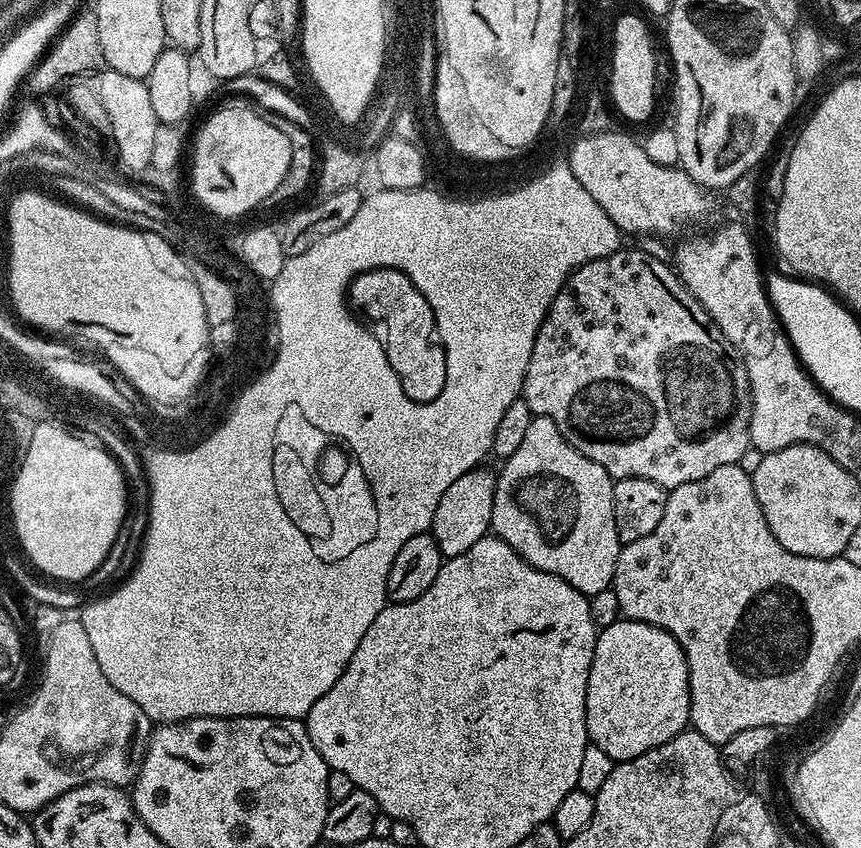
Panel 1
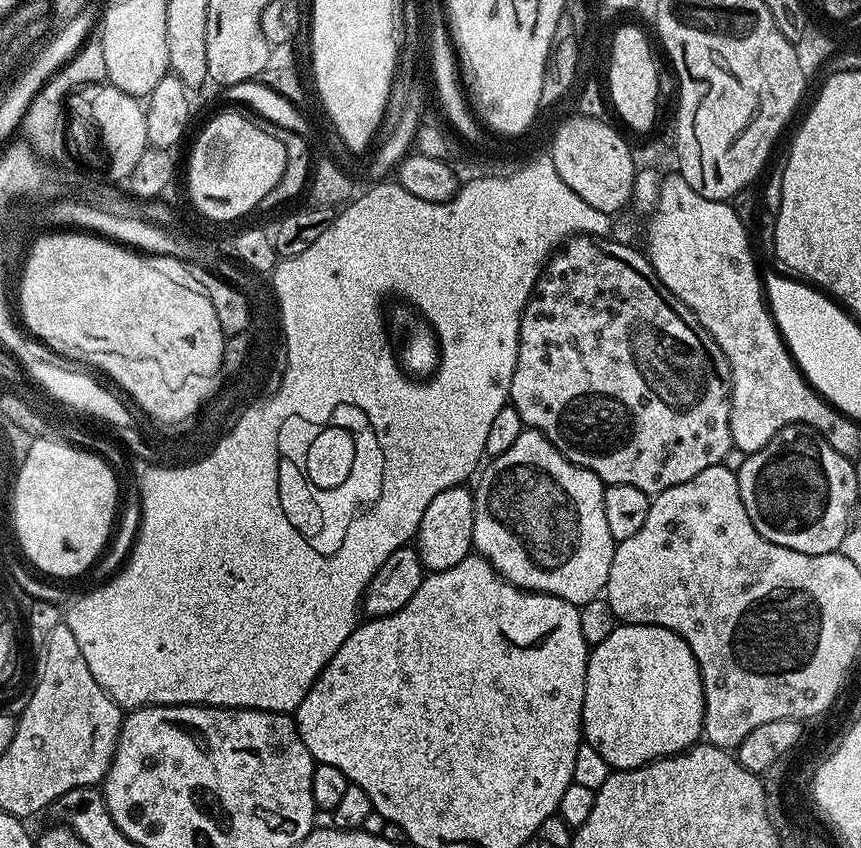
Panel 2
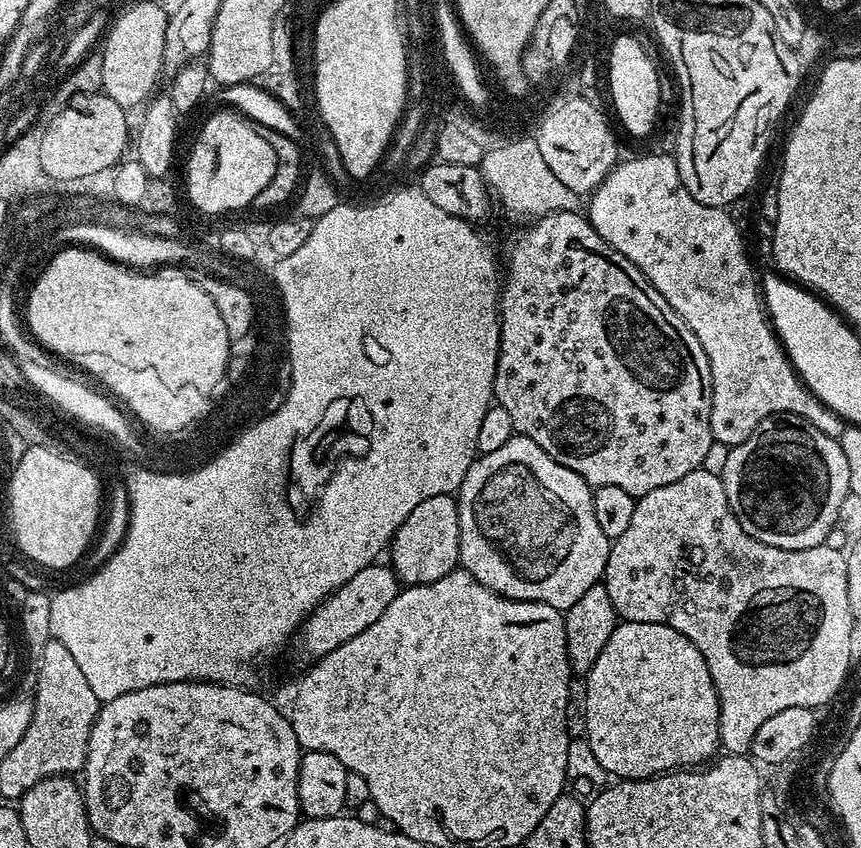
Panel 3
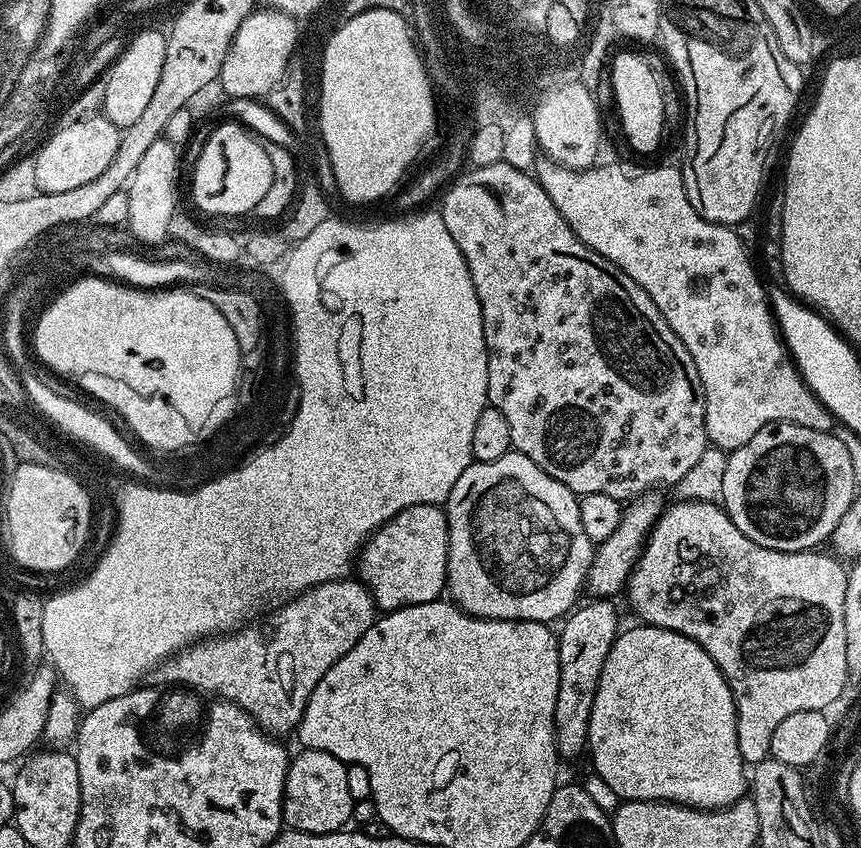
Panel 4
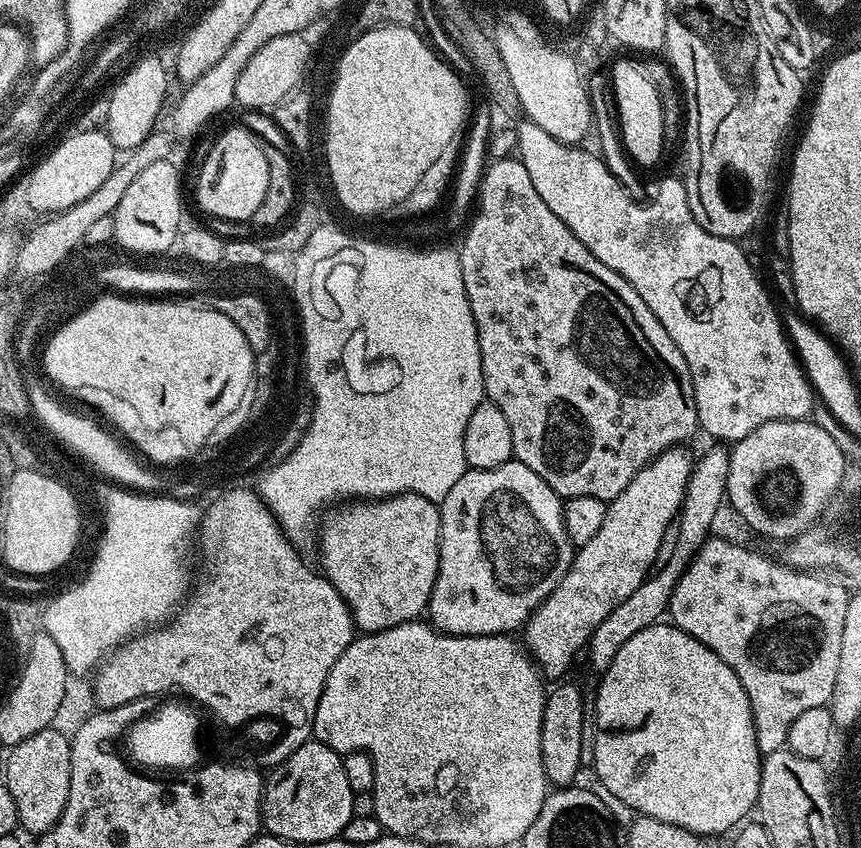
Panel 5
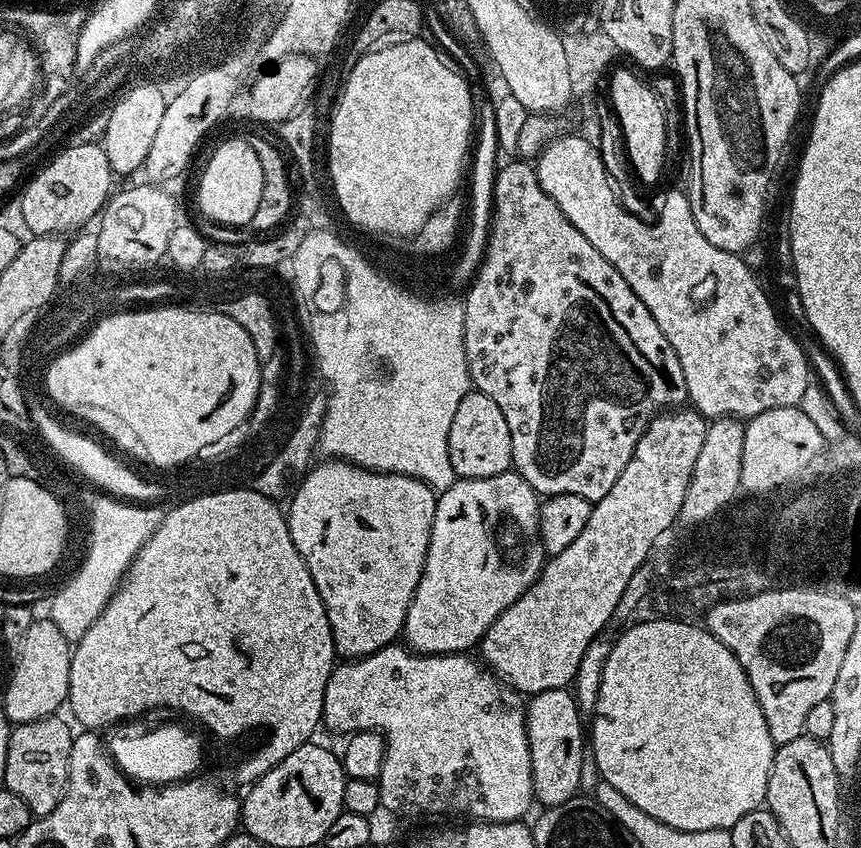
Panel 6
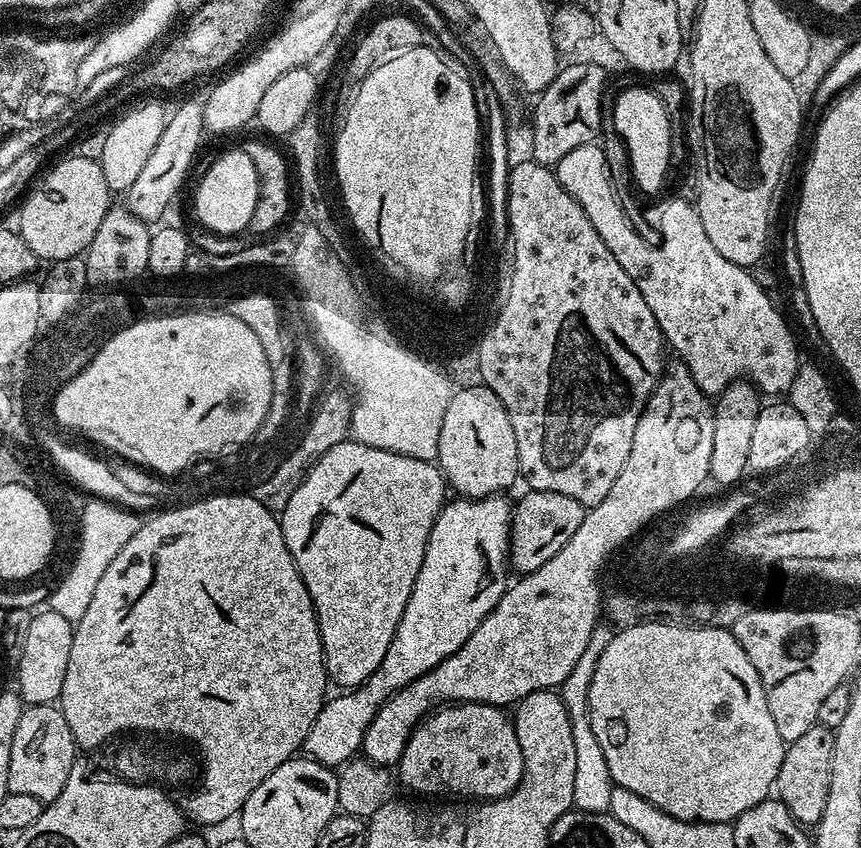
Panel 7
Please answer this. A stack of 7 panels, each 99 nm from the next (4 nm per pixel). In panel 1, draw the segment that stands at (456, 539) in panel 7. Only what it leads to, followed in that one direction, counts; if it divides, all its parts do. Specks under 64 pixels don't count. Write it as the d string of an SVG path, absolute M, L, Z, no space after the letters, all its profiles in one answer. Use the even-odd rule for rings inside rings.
M533 416L518 450L499 465L491 531L530 566L554 574L591 598L612 587L621 550L614 526L612 475L562 438L545 416Z

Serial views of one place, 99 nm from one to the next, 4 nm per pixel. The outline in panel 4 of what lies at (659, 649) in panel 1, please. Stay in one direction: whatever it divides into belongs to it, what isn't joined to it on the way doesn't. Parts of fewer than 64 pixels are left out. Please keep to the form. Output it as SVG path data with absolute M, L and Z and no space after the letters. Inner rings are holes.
M639 627L625 632L623 629L617 635L598 678L587 746L596 767L595 775L600 776L621 801L666 800L701 810L729 808L736 800L745 799L750 784L738 748L736 703L730 686L714 658L710 658L698 642L674 630Z

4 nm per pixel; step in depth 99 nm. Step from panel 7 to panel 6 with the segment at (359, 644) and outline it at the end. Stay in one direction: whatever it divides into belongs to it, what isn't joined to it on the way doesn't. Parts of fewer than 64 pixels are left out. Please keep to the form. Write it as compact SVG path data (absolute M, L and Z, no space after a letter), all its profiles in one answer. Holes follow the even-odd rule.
M335 458L323 462L300 480L305 479L297 486L292 501L286 504L290 538L294 538L294 546L298 546L298 554L302 554L328 611L337 657L369 656L403 633L406 610L414 598L414 590L418 590L430 546L437 493L413 476L371 472Z

